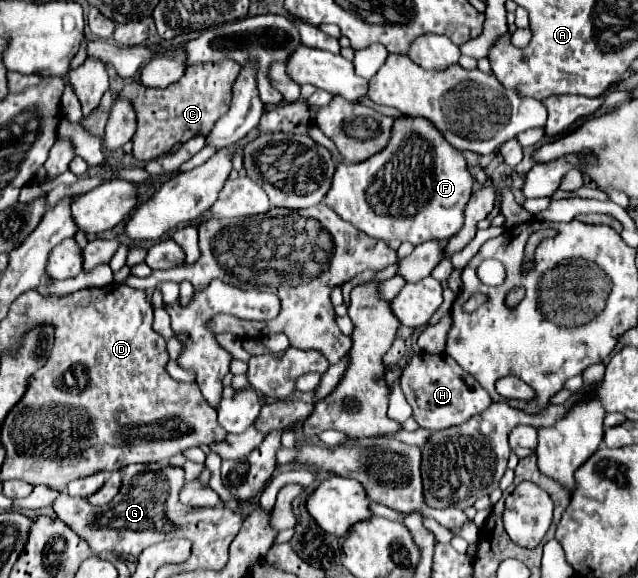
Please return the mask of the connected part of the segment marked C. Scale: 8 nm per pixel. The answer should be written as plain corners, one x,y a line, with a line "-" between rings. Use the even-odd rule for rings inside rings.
232,59
218,63
198,63
184,71
182,79
166,89
148,89
133,81
119,93
132,103
136,111
138,129
132,137
134,157
138,161
152,161
166,155
176,143
186,143
196,135
208,135
218,117
222,117
232,103
232,85
240,73
240,65

